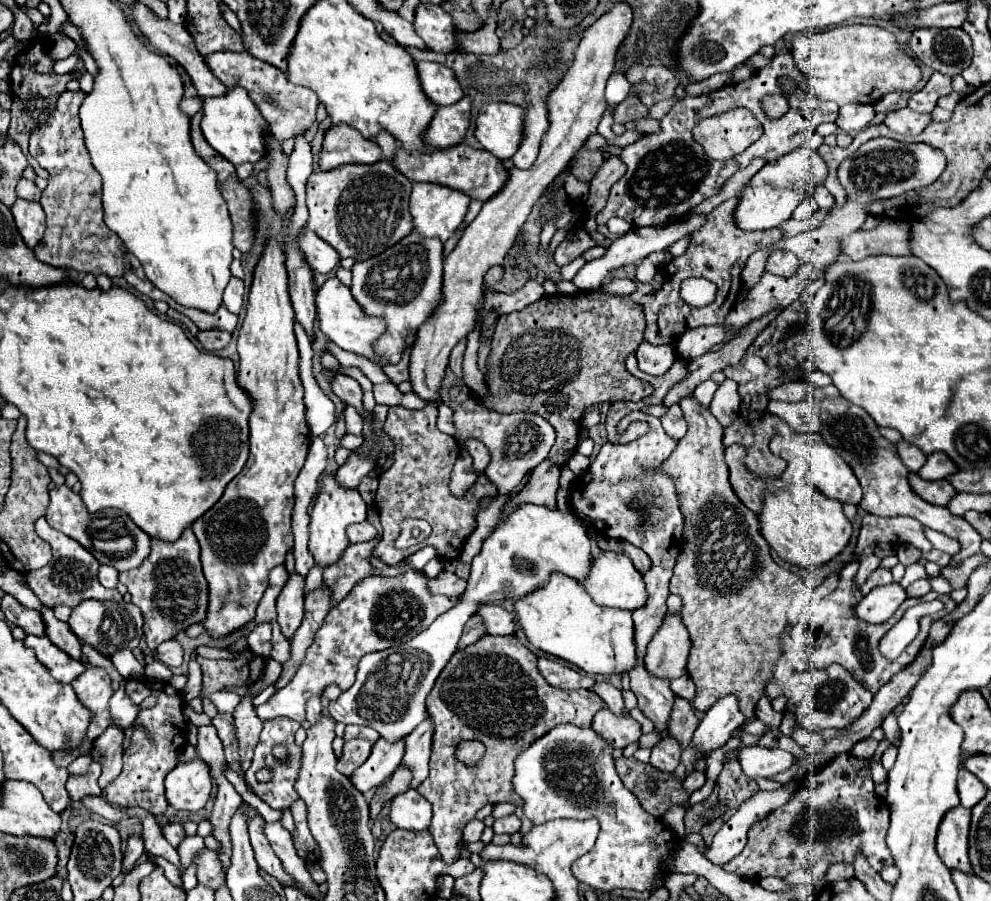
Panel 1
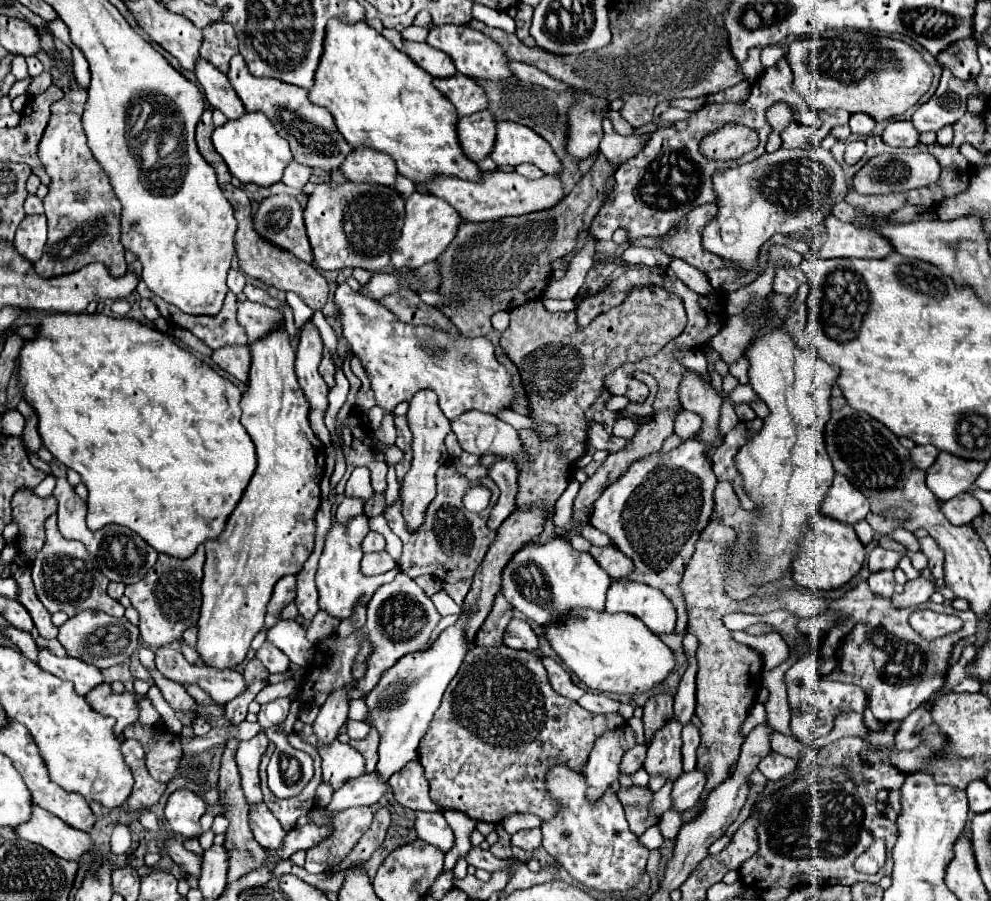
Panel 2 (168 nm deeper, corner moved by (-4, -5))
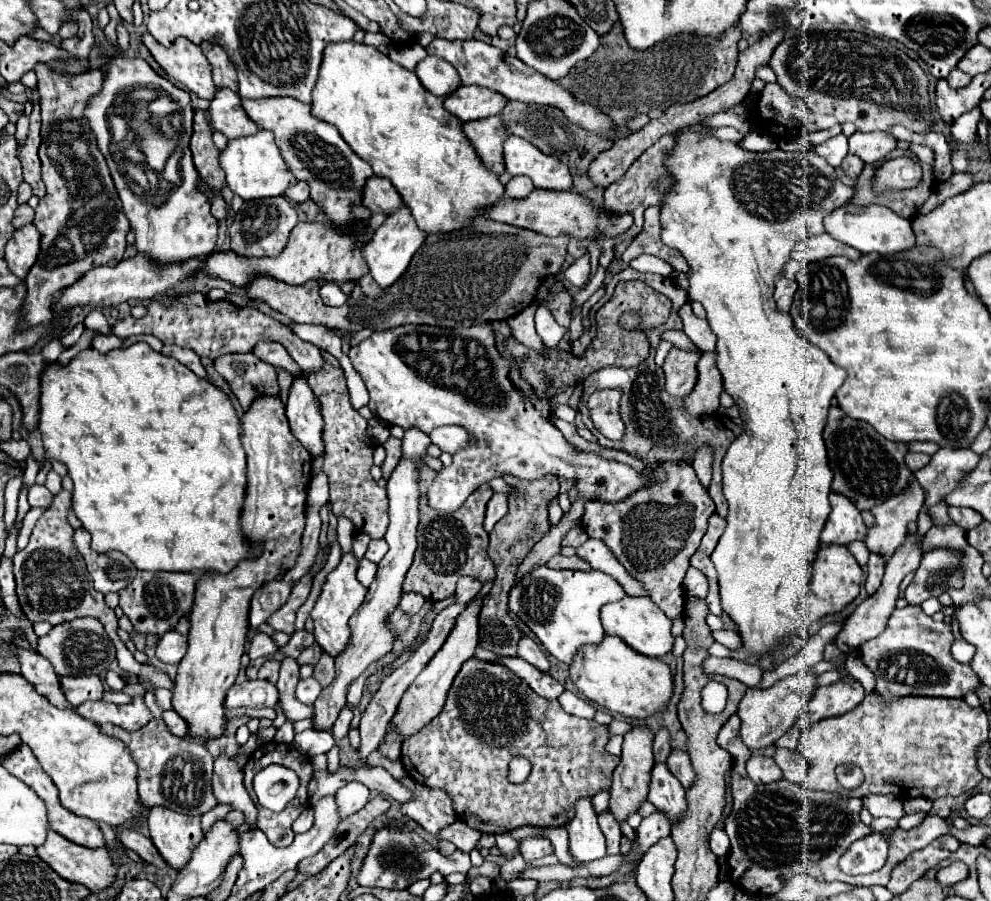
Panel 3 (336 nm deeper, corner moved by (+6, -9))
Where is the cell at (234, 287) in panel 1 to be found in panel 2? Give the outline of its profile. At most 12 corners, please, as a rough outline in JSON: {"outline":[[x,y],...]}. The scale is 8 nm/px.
{"outline":[[237,296],[249,344],[285,326],[281,312]]}

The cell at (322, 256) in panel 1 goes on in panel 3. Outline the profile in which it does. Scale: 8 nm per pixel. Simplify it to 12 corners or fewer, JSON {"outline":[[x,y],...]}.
{"outline":[[285,196],[249,200],[229,228],[243,258],[275,258],[297,212]]}

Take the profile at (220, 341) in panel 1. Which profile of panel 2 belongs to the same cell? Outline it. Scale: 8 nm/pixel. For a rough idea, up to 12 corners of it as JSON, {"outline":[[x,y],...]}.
{"outline":[[225,346],[213,352],[213,362],[249,382],[249,346]]}

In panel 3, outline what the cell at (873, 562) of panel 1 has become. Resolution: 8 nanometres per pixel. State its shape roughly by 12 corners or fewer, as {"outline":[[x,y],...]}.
{"outline":[[909,488],[871,508],[869,552],[887,562],[905,544],[925,492]]}

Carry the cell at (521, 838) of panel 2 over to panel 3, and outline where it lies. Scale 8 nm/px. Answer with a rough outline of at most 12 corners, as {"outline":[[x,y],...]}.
{"outline":[[547,838],[521,840],[525,862],[553,852]]}

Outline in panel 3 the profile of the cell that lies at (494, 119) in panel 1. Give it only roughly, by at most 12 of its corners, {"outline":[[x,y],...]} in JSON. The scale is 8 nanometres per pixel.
{"outline":[[509,134],[505,170],[537,188],[569,190],[571,174],[557,158]]}

